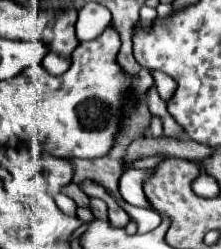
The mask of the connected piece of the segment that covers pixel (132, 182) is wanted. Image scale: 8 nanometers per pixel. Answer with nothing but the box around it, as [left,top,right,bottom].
[120,170,150,208]

